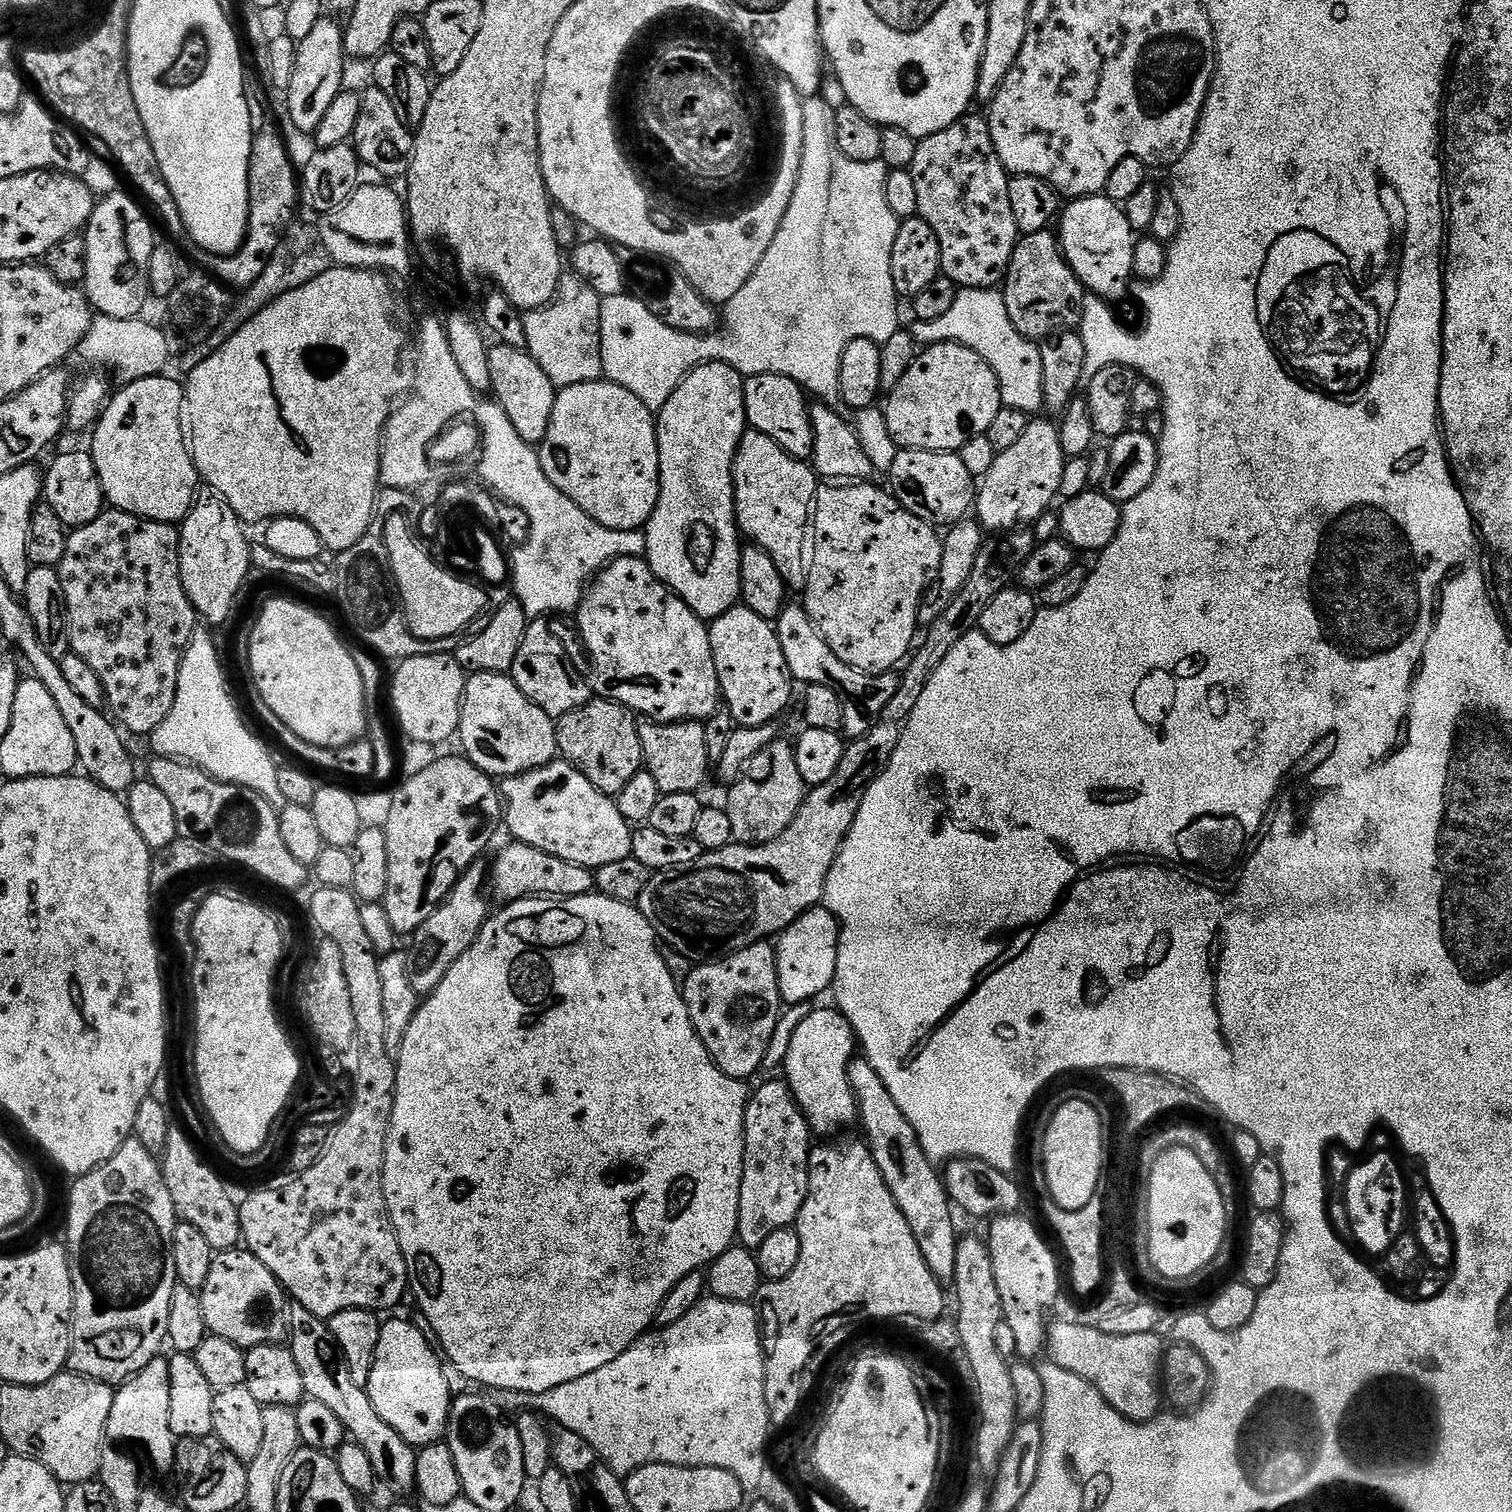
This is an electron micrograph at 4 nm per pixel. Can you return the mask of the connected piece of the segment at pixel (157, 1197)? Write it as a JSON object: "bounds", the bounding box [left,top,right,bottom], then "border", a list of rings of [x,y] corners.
{"bounds":[68,1138,178,1386],"border":[[[129,1138],[118,1146],[118,1154],[110,1158],[93,1172],[79,1177],[75,1181],[72,1193],[68,1196],[68,1265],[72,1275],[72,1352],[68,1356],[68,1368],[77,1376],[87,1376],[90,1380],[100,1380],[104,1384],[119,1386],[131,1376],[146,1367],[150,1361],[161,1355],[160,1347],[165,1347],[170,1326],[170,1297],[174,1295],[177,1286],[176,1271],[174,1270],[174,1254],[172,1253],[172,1239],[178,1223],[174,1198],[170,1198],[170,1190],[166,1190],[162,1164],[155,1155],[152,1155],[142,1142]]]}

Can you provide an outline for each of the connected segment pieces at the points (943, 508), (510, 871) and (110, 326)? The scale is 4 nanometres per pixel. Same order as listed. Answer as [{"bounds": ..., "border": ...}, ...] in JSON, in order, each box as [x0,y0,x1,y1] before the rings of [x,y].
[{"bounds":[886,448,974,526],"border":[[[917,448],[897,451],[886,473],[892,479],[890,491],[910,514],[933,526],[959,524],[974,508],[974,478],[955,452],[931,452]]]},{"bounds":[490,842,594,902],"border":[[[508,842],[490,864],[490,892],[500,902],[526,900],[529,898],[563,898],[566,896],[586,896],[593,891],[594,876],[591,871],[577,864],[554,858],[529,844]]]},{"bounds":[78,314,174,385],"border":[[[99,314],[93,315],[90,330],[82,338],[78,356],[89,360],[92,364],[101,364],[109,373],[116,372],[121,385],[133,384],[136,380],[159,376],[165,371],[168,359],[174,353],[166,346],[166,334],[159,323],[151,324],[145,318],[127,320],[126,318],[110,318]]]}]

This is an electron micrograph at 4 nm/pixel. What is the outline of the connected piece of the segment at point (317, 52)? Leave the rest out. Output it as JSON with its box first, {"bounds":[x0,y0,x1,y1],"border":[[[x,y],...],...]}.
{"bounds":[286,18,346,133],"border":[[[321,18],[318,26],[314,26],[314,30],[310,30],[310,34],[297,43],[294,74],[286,89],[286,96],[288,116],[298,131],[315,133],[318,122],[322,122],[326,110],[330,110],[330,102],[338,98],[345,87],[344,60],[346,61],[343,27],[328,18]]]}

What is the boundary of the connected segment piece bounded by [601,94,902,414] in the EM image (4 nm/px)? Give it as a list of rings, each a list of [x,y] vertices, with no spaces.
[[[820,94],[807,97],[804,100],[804,105],[802,106],[804,153],[802,154],[794,198],[790,202],[790,210],[786,210],[786,218],[782,218],[782,226],[778,230],[778,234],[774,234],[774,242],[770,242],[770,250],[766,250],[766,254],[762,254],[762,262],[758,262],[758,266],[754,270],[754,274],[750,274],[746,286],[742,286],[742,290],[738,290],[738,294],[734,294],[734,298],[730,298],[728,303],[723,305],[722,327],[719,330],[703,336],[690,334],[689,332],[679,332],[670,326],[666,326],[666,322],[658,319],[653,314],[651,307],[635,295],[621,294],[618,296],[603,297],[601,302],[601,356],[602,366],[604,367],[603,375],[611,380],[612,383],[622,386],[626,390],[630,390],[630,394],[634,394],[634,398],[638,398],[638,402],[642,402],[642,406],[649,408],[652,413],[659,413],[660,408],[666,406],[670,394],[674,394],[674,390],[678,390],[680,383],[694,369],[710,362],[722,362],[723,364],[734,366],[734,370],[738,370],[741,376],[745,378],[757,376],[758,374],[782,374],[786,378],[794,378],[794,382],[798,382],[805,393],[809,397],[815,398],[819,403],[833,406],[839,405],[841,403],[841,356],[845,353],[846,346],[850,342],[857,340],[858,337],[864,336],[870,336],[876,344],[882,345],[901,329],[902,324],[900,324],[900,312],[898,310],[900,297],[896,292],[893,275],[890,271],[890,258],[893,257],[894,238],[898,238],[901,220],[896,217],[894,210],[890,210],[890,206],[886,206],[886,190],[884,187],[886,186],[886,178],[890,169],[881,159],[875,160],[874,162],[850,162],[850,158],[846,158],[846,154],[842,154],[842,150],[838,150],[838,146],[836,145],[836,139],[834,138],[835,121],[836,109],[824,101]]]

